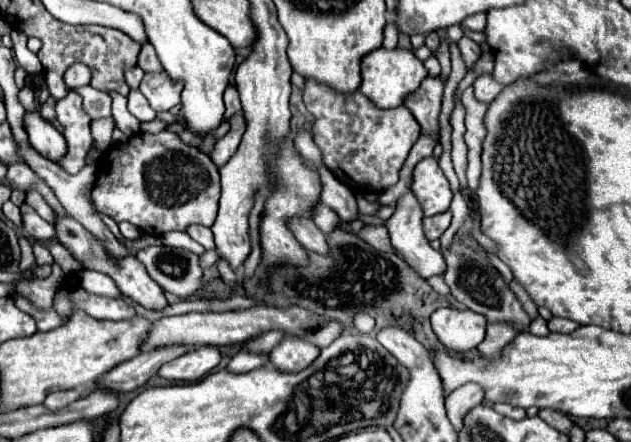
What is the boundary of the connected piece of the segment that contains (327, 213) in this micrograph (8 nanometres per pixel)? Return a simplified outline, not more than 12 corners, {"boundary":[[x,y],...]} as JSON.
{"boundary":[[320,203],[312,221],[326,235],[340,223],[330,207]]}

